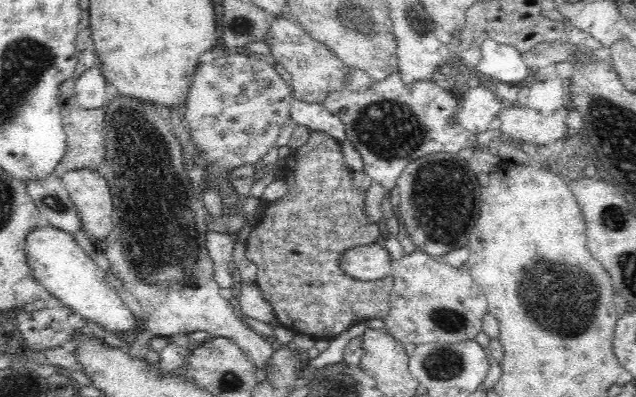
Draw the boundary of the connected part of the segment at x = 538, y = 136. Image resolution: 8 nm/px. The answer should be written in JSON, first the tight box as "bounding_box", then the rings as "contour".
{"bounding_box":[496,105,568,145],"contour":[[[508,105],[496,116],[501,122],[503,138],[511,138],[523,144],[548,145],[561,139],[567,131],[565,118],[568,107],[557,109],[551,116],[543,116],[531,108],[519,105]]]}

